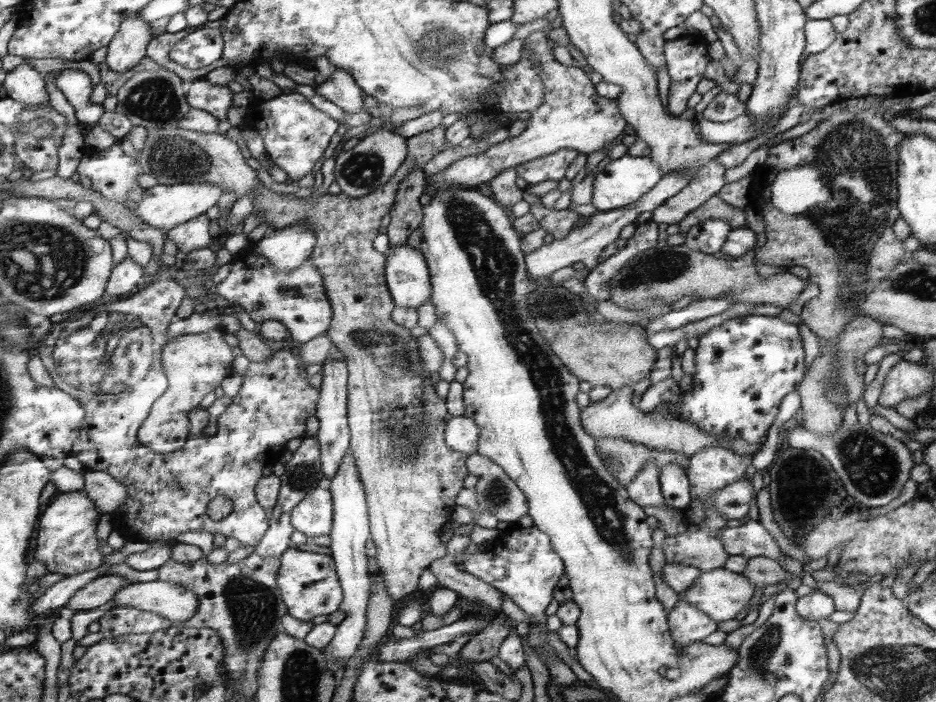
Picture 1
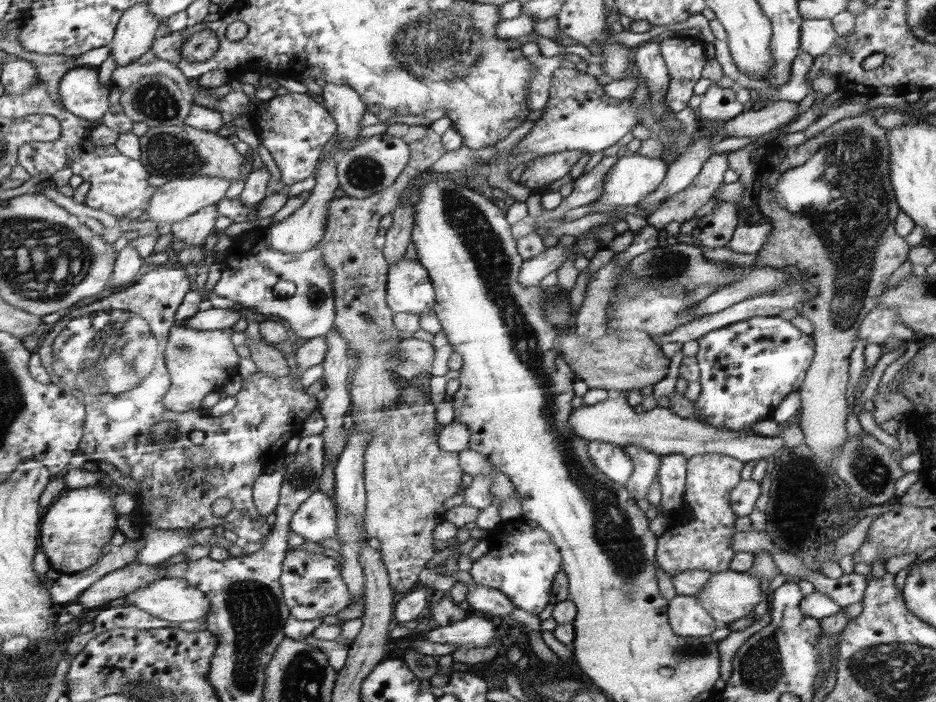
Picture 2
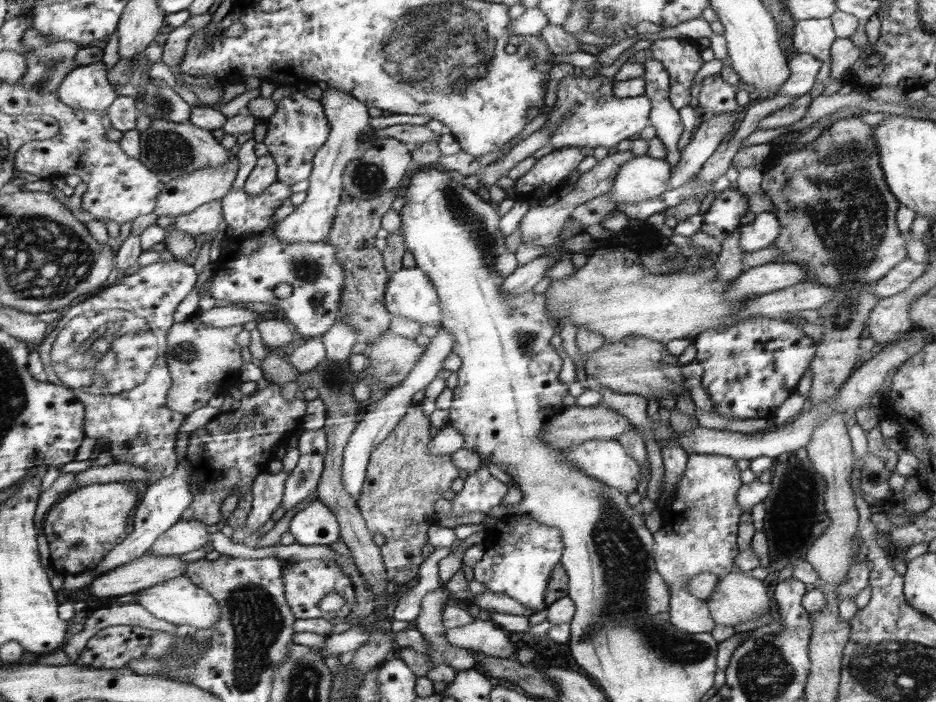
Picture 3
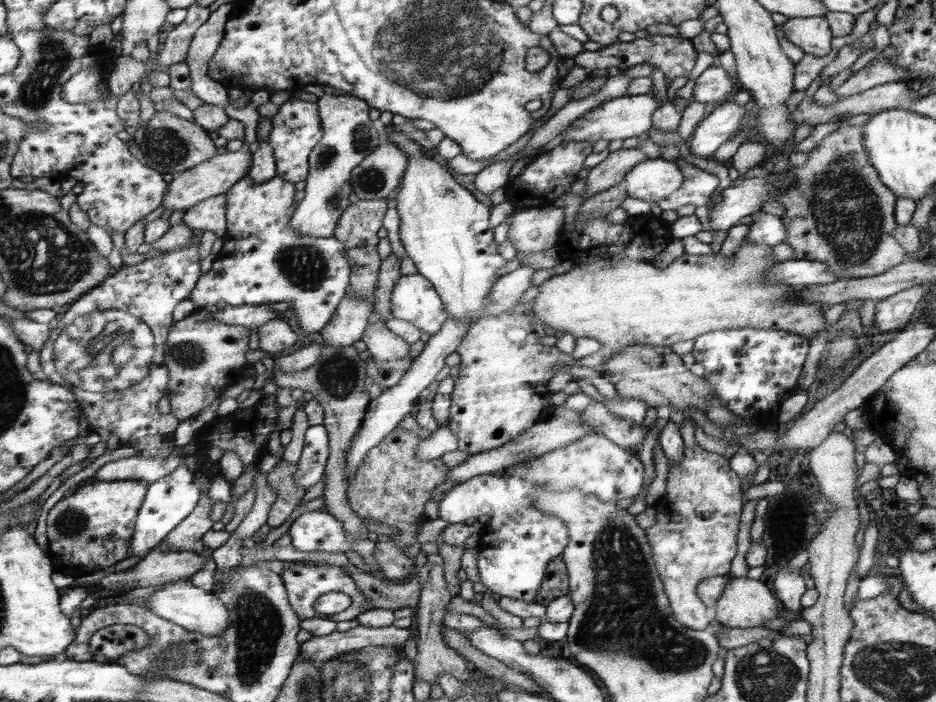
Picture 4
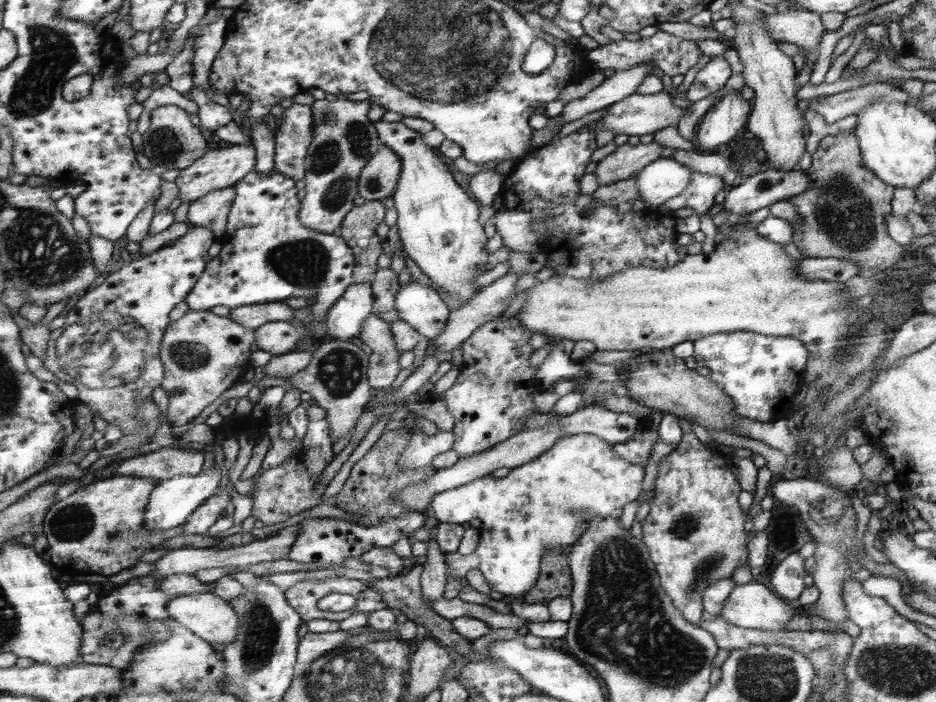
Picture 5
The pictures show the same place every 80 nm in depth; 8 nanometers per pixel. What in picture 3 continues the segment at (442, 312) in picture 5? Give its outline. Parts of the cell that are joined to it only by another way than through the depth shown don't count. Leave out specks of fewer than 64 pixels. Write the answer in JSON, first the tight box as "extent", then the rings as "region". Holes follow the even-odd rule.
{"extent":[385,269,444,325],"region":[[[399,269],[389,277],[385,306],[393,317],[406,317],[423,325],[441,325],[444,311],[437,289],[424,271]]]}

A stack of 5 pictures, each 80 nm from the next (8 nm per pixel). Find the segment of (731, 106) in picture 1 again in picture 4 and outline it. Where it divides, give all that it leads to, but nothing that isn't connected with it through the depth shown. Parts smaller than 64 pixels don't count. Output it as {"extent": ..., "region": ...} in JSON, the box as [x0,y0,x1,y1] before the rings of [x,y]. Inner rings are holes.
{"extent":[694,65,738,107],"region":[[[722,65],[709,66],[695,79],[694,100],[715,107],[732,98],[738,88],[738,85],[732,83],[731,77]]]}

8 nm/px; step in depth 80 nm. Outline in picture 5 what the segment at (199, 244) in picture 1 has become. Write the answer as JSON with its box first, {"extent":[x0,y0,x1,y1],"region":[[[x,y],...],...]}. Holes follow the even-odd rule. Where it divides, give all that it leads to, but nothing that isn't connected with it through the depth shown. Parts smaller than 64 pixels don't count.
{"extent":[188,188,234,238],"region":[[[234,188],[216,190],[198,198],[198,201],[190,204],[188,210],[188,222],[190,226],[206,226],[221,238],[225,234],[230,207],[234,201]]]}

